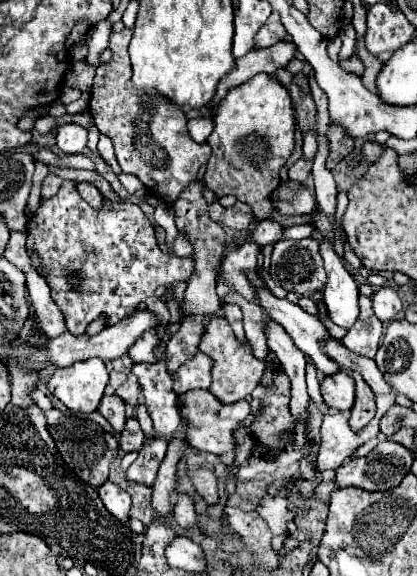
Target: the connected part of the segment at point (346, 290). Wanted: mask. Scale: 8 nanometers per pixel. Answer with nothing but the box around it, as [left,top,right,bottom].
[320,237,358,329]

